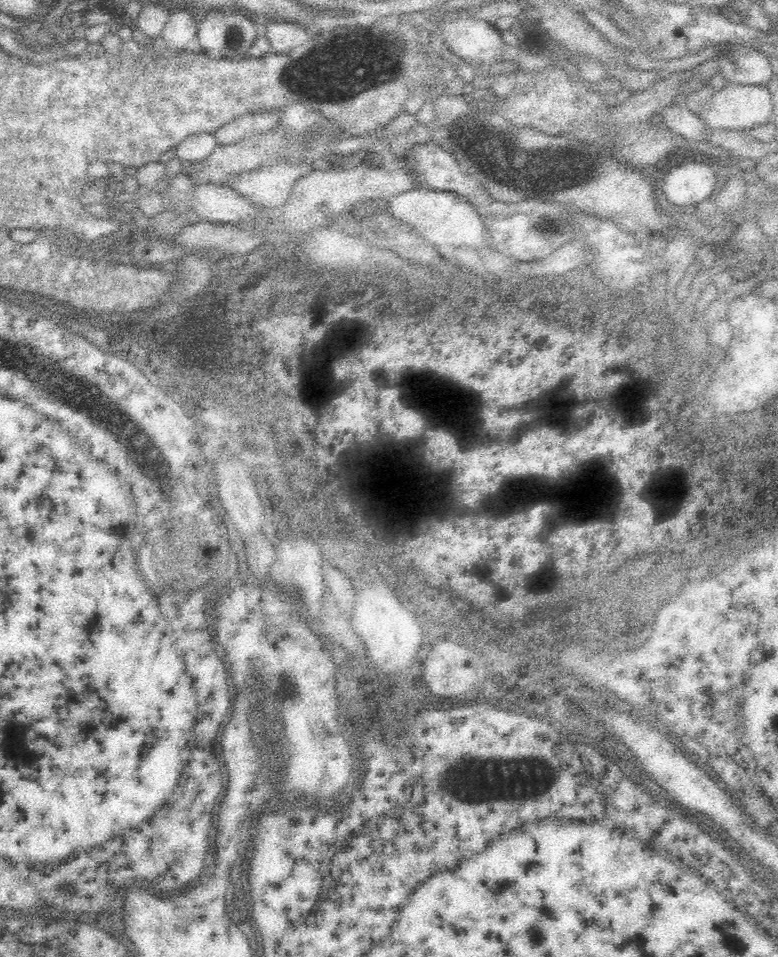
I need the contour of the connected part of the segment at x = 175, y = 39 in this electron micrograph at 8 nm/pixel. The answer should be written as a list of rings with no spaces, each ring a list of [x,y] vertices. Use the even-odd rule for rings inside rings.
[[[179,8],[170,11],[168,22],[160,36],[166,44],[170,44],[170,48],[174,48],[177,52],[186,51],[186,46],[190,44],[190,41],[197,38],[198,20],[194,18],[190,8]]]

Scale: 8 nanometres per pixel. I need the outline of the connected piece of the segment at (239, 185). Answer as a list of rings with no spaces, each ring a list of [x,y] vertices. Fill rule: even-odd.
[[[280,160],[272,166],[262,166],[246,172],[244,176],[232,178],[230,186],[256,206],[278,206],[288,198],[288,192],[292,184],[302,176],[304,166],[306,164],[290,164]]]

